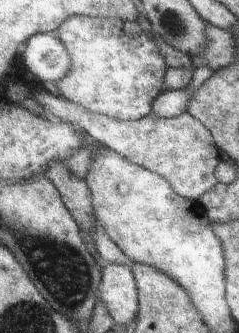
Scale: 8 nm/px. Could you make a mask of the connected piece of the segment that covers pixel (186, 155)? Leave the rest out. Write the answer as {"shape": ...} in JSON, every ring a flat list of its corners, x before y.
{"shape":[[48,86,40,91,30,91,33,99,46,112,76,125,87,133,89,139,100,142,134,165,162,176,180,197,198,203,198,200,218,183,215,169,222,160,222,153,215,146,212,134,188,111,175,118,159,118,151,111,137,120,121,120,92,113]]}

